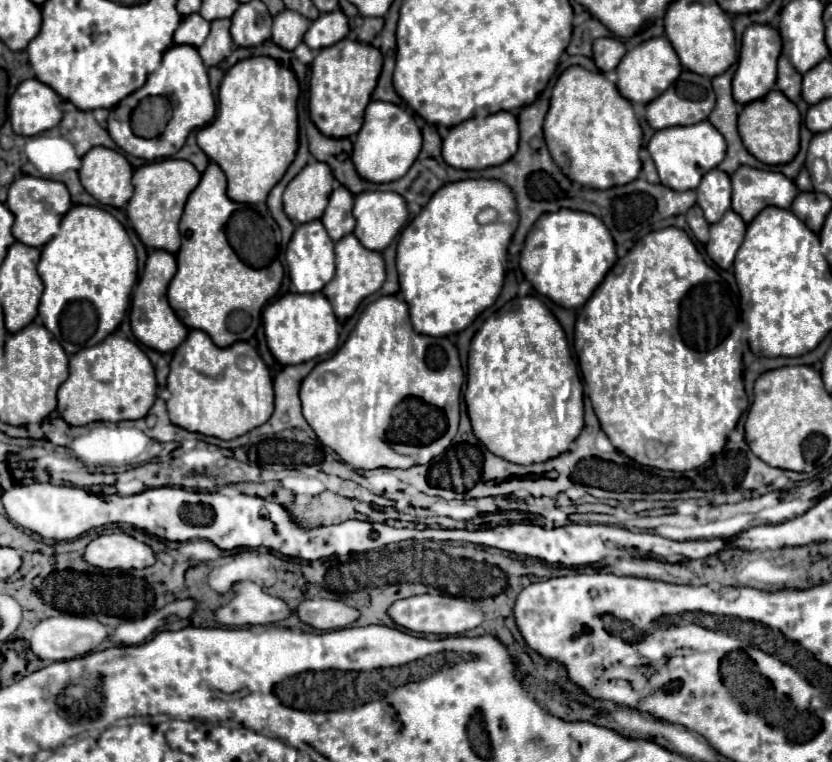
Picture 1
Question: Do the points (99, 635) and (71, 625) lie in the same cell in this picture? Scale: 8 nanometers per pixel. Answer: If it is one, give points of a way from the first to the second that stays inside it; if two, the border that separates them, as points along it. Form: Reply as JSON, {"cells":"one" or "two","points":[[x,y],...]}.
{"cells":"one","points":[[85,628]]}

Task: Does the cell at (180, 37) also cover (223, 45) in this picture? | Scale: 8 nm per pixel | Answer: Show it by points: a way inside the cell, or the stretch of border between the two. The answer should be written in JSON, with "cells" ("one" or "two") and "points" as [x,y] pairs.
{"cells":"two","points":[[198,49],[202,47],[202,45],[205,43],[205,40],[207,39],[207,36],[210,35],[210,23]]}

